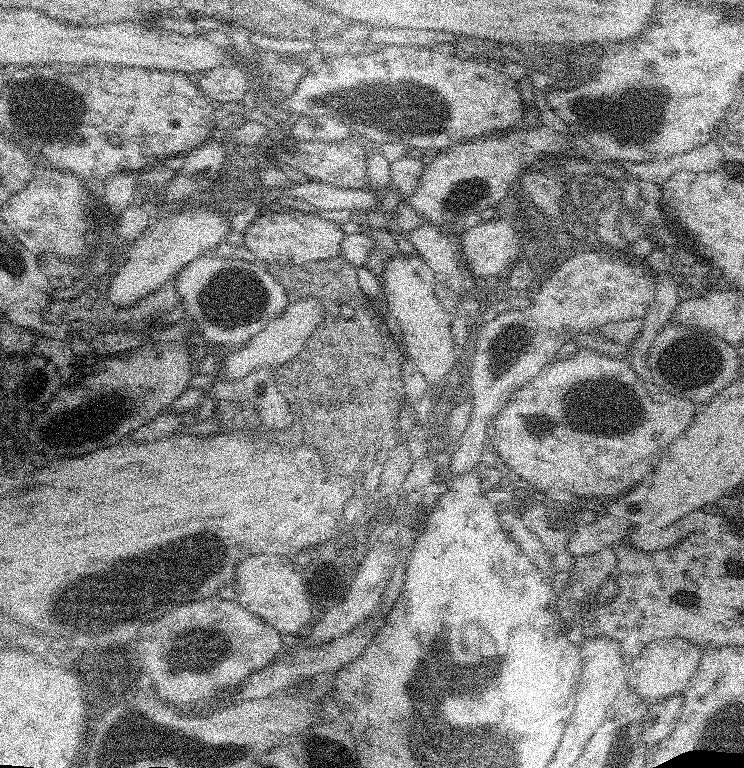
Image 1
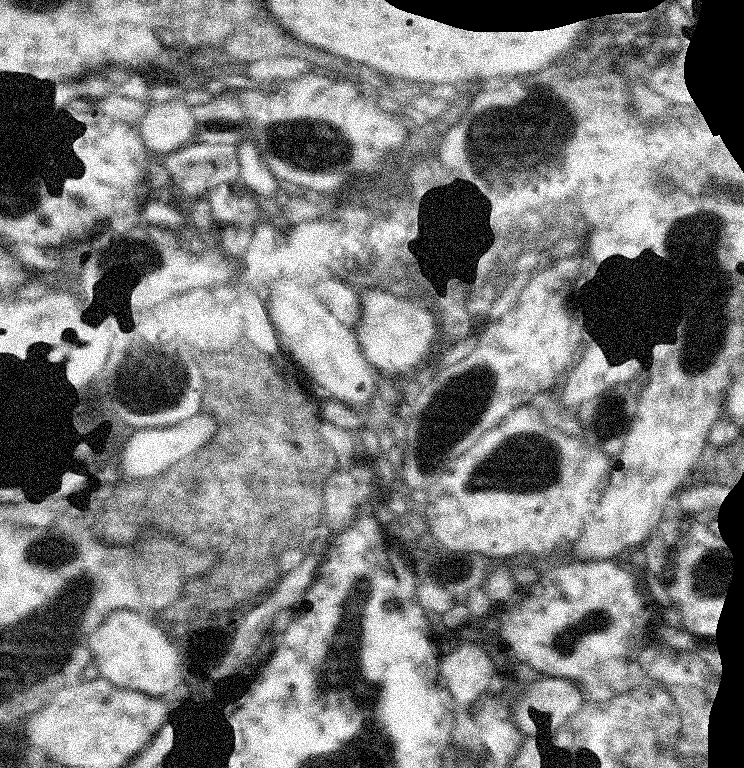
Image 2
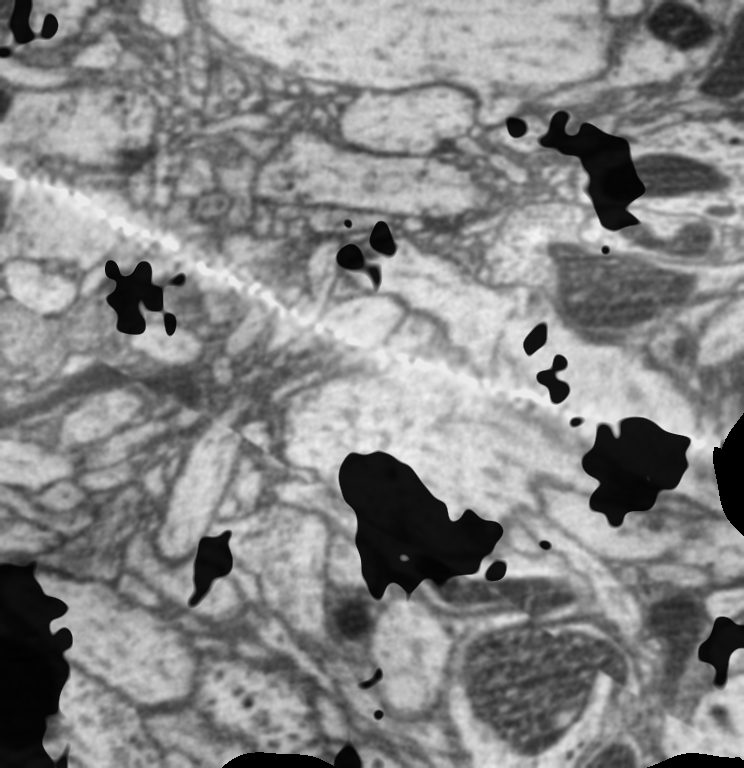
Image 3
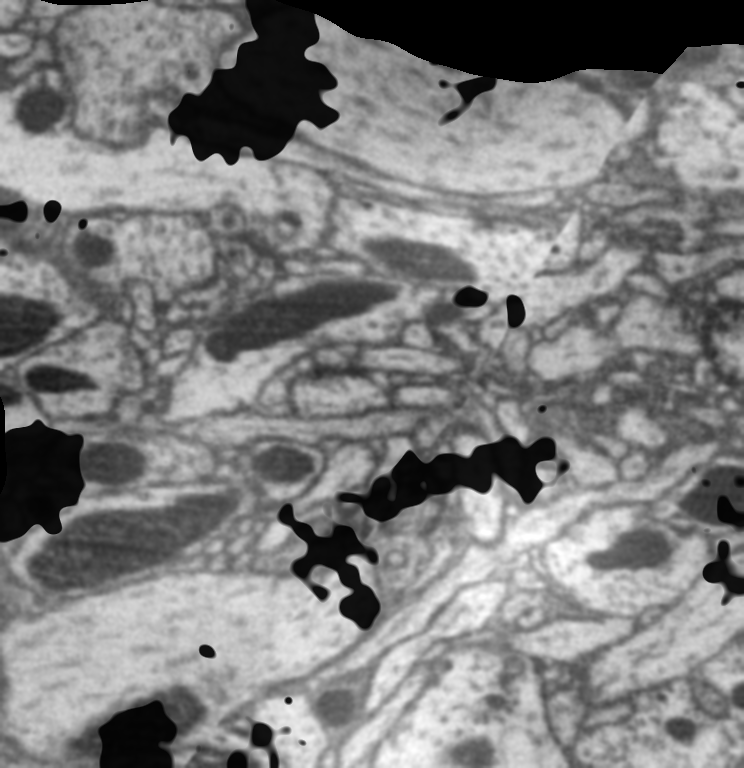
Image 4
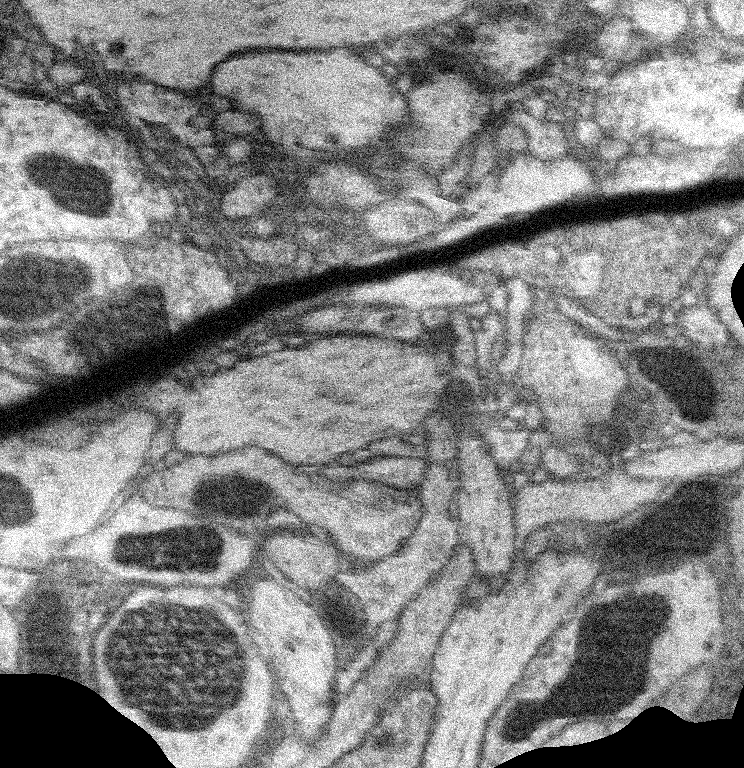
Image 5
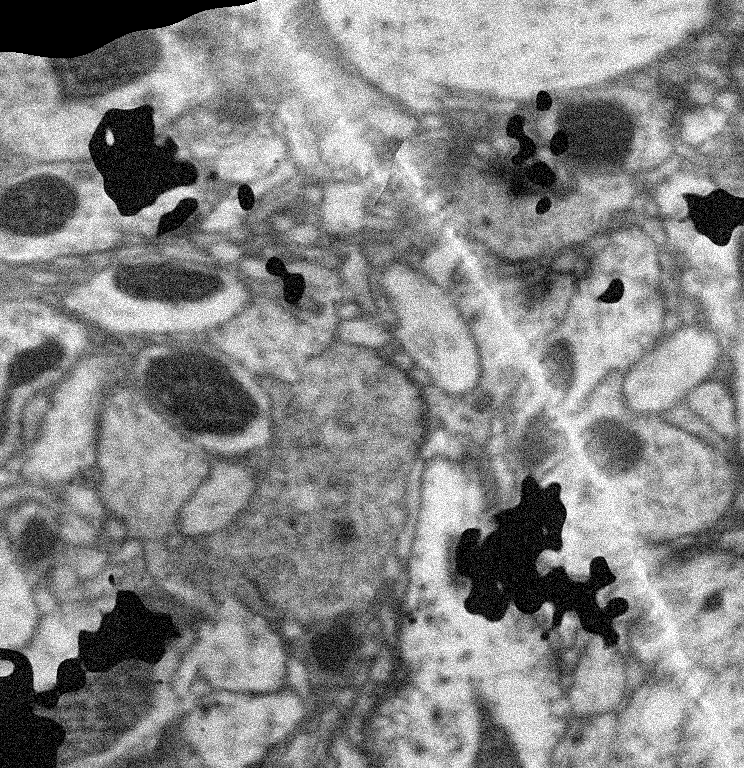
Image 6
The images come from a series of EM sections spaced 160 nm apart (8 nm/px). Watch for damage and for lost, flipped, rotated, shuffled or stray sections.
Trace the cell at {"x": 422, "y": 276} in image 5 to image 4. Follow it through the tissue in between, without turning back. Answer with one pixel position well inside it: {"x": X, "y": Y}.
{"x": 353, "y": 465}

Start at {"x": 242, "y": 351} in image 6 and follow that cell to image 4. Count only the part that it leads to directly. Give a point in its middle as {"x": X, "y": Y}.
{"x": 347, "y": 394}

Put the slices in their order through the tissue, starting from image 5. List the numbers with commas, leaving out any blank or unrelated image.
5, 3, 4, 1, 2, 6

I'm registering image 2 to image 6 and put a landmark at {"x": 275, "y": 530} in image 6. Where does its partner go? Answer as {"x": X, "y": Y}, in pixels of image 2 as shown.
{"x": 168, "y": 522}

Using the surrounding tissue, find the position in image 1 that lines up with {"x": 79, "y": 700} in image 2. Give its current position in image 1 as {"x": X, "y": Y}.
{"x": 200, "y": 612}

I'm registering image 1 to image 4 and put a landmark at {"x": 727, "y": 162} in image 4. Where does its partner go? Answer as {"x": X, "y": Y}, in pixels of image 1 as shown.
{"x": 700, "y": 55}

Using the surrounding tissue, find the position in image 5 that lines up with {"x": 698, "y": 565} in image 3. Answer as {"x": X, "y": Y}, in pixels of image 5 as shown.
{"x": 9, "y": 529}

